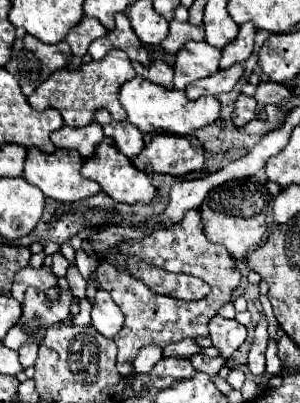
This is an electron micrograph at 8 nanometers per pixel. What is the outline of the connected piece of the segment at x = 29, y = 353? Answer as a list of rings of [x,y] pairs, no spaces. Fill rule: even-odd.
[[[35,343],[23,345],[21,351],[19,351],[19,361],[21,361],[23,369],[33,367],[33,365],[35,365],[35,359],[37,359],[37,345],[35,345]]]

